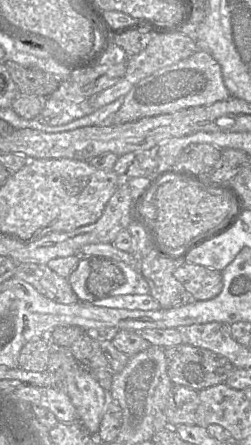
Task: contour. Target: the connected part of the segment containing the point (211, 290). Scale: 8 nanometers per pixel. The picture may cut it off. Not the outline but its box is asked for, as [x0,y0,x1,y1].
[173,263,223,301]

